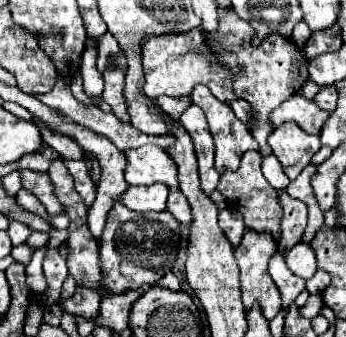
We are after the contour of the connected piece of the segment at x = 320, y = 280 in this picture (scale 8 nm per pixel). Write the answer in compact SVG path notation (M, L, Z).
M316 271L316 275L312 277L312 279L308 279L306 281L306 289L310 291L310 293L316 293L316 291L322 291L322 289L326 289L326 285L330 283L330 277L328 275L324 275L322 271Z

